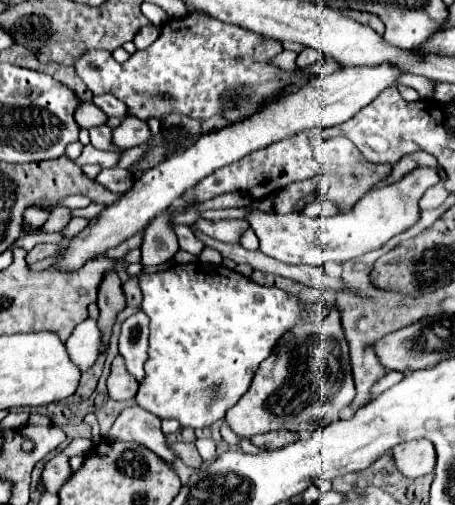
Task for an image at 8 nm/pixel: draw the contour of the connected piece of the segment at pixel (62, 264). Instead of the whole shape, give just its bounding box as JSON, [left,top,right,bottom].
[54,64,404,270]

